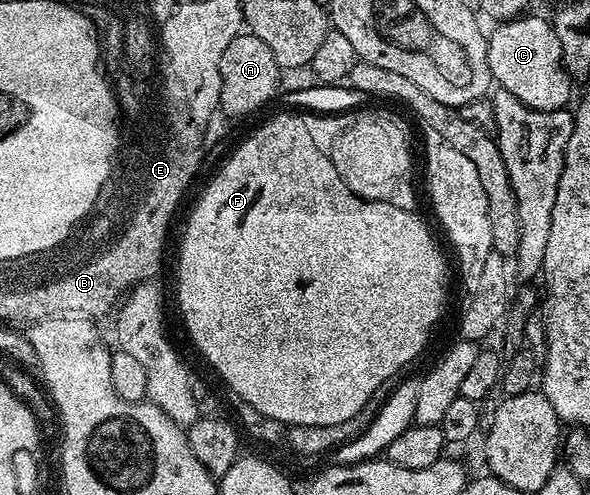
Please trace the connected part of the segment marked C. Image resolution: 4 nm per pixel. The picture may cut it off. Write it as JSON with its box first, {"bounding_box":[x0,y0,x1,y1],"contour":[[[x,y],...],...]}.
{"bounding_box":[486,16,571,110],"contour":[[[519,16],[506,21],[494,31],[489,31],[486,51],[490,77],[501,89],[512,92],[533,110],[560,110],[570,98],[571,75],[562,64],[562,49],[553,25],[542,18]]]}

